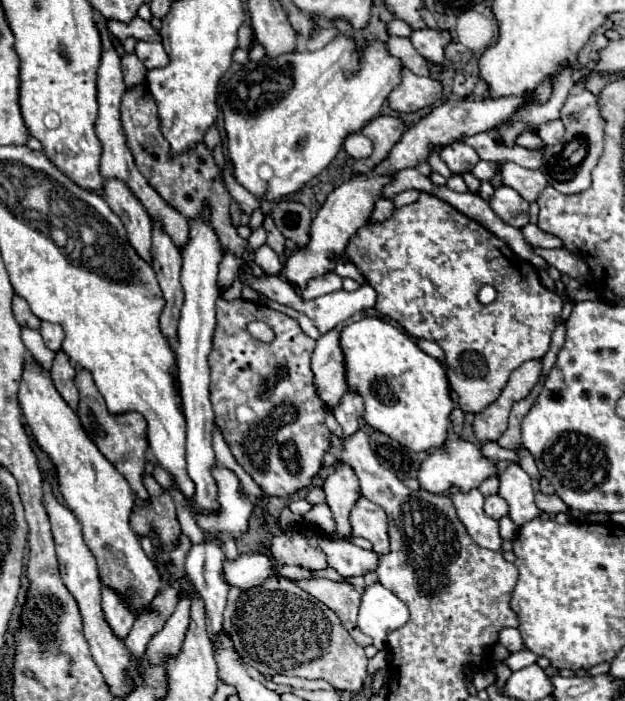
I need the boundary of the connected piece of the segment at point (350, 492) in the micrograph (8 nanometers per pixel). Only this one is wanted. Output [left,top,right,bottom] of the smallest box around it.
[325,464,359,540]

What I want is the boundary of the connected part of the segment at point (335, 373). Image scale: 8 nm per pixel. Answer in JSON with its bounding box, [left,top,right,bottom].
[311,326,347,410]

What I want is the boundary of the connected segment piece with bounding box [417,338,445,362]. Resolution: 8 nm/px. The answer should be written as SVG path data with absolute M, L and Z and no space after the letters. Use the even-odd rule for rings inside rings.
M417 338L417 344L419 344L419 348L421 348L423 352L427 352L427 354L431 354L431 356L437 356L441 362L445 360L441 348L439 348L435 342L431 342L431 340L423 340L423 338Z

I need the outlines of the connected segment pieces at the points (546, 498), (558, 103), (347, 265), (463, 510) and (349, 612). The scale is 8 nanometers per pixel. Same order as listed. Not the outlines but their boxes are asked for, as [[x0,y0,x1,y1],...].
[[535,490,571,514],[513,80,573,130],[333,256,365,284],[451,490,501,552],[297,578,371,646]]

